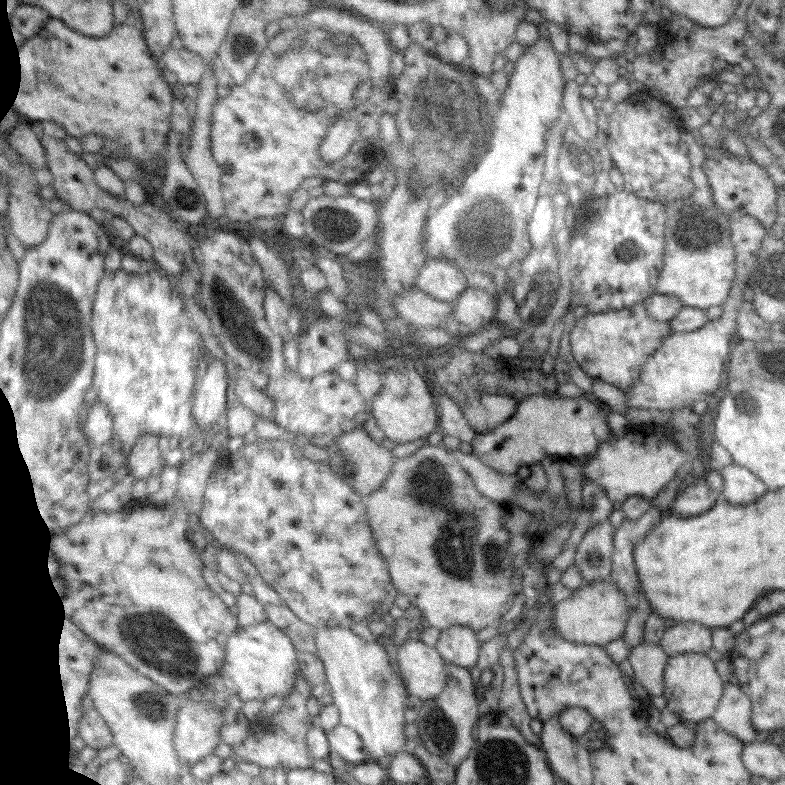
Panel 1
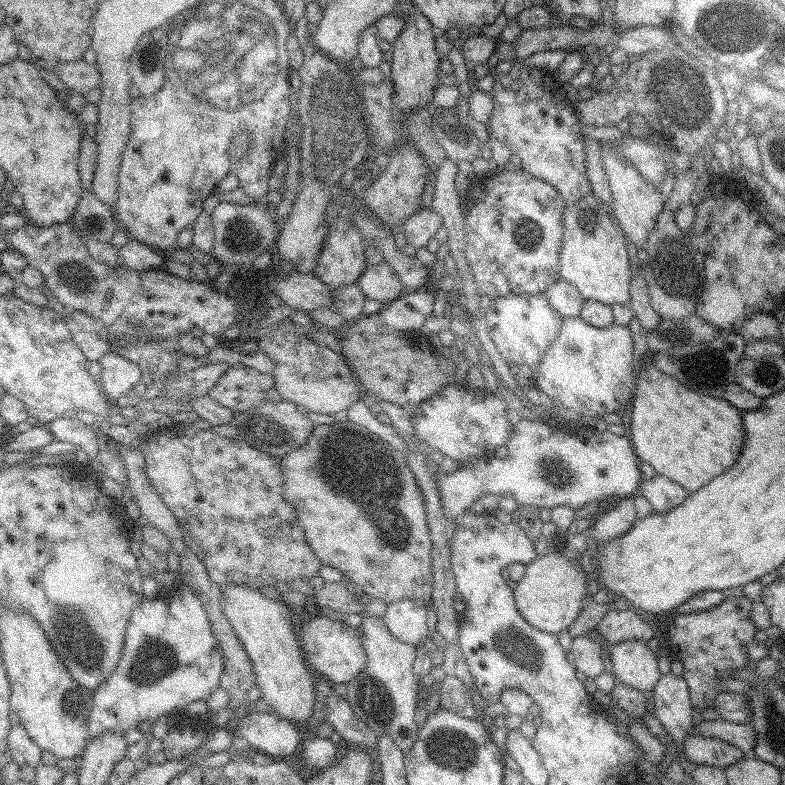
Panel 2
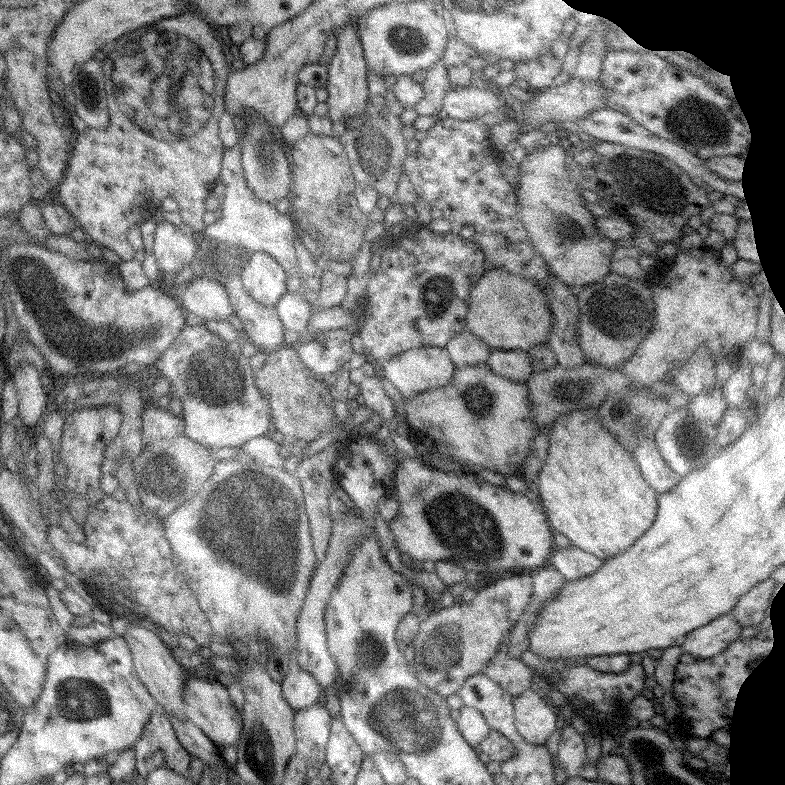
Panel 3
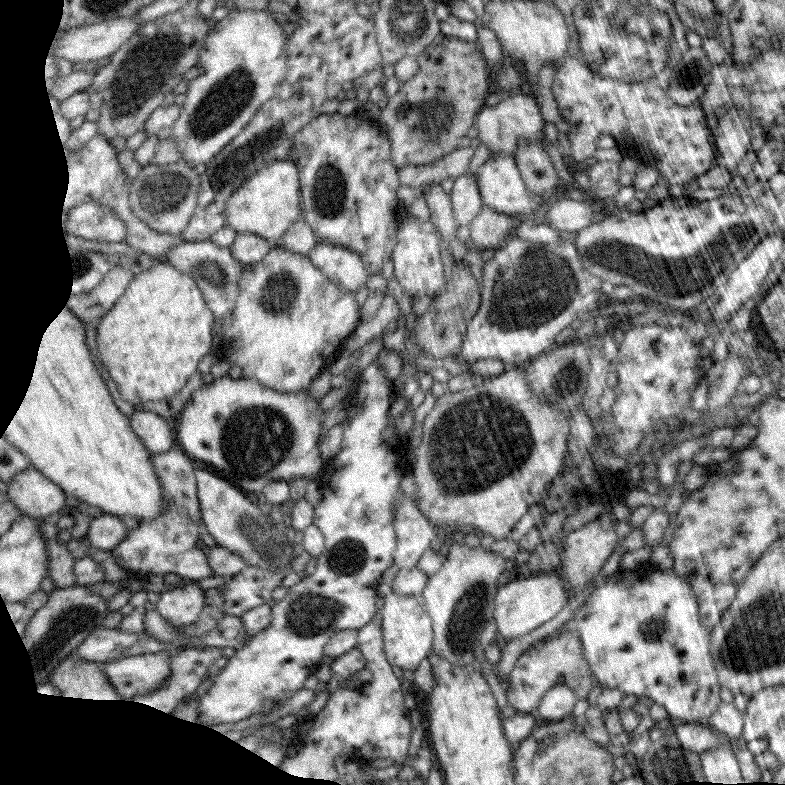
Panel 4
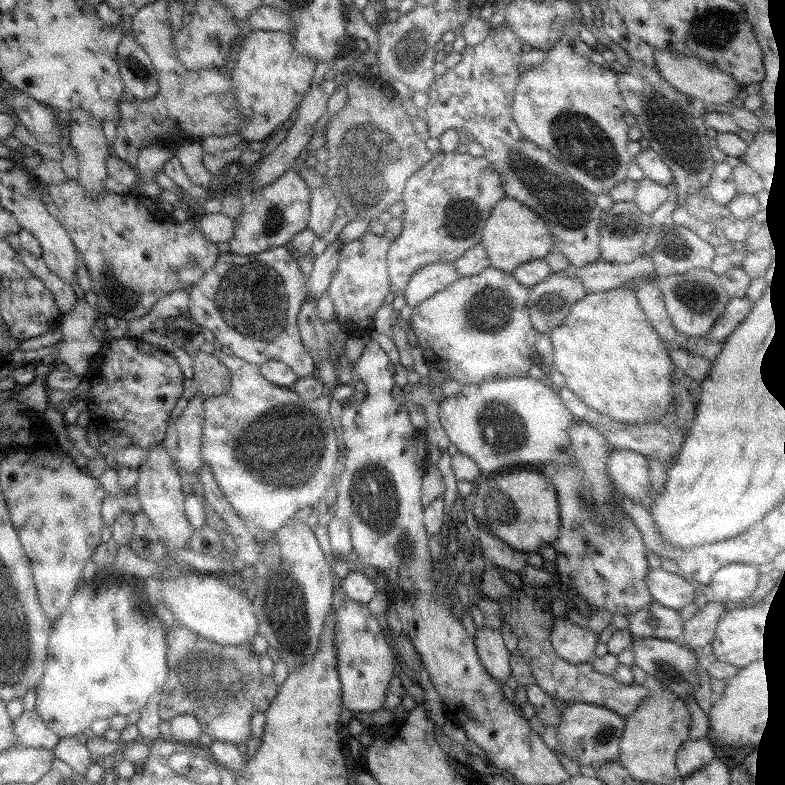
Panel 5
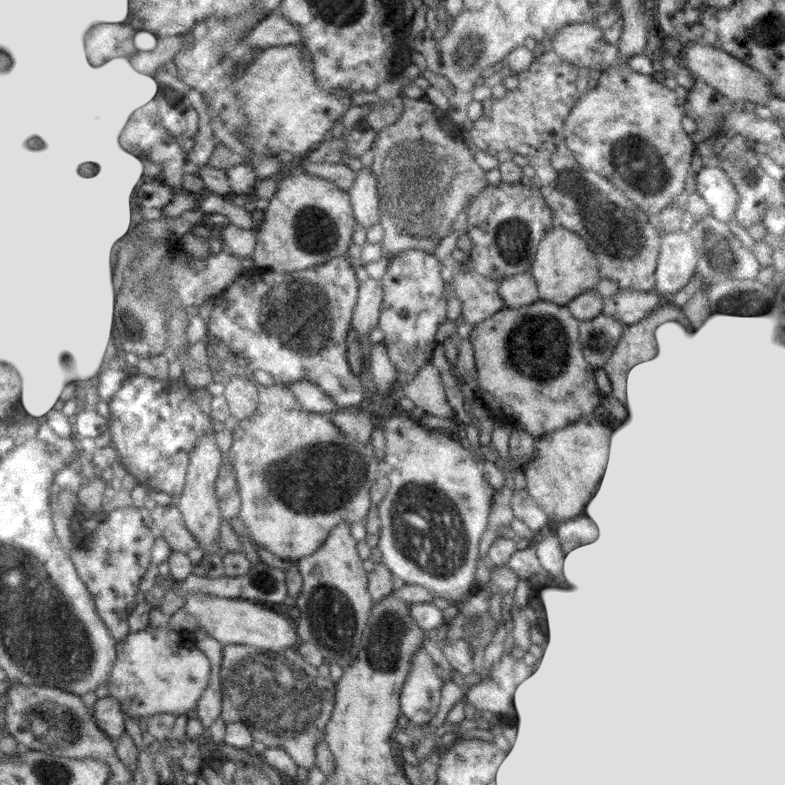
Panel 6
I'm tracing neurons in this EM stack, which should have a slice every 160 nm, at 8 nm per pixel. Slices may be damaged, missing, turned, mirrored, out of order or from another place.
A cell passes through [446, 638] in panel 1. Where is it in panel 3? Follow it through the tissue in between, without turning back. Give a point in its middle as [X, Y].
[298, 690]

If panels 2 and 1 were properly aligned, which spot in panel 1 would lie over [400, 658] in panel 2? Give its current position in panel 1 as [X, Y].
[459, 671]

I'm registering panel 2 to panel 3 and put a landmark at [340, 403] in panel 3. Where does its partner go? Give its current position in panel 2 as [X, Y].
[432, 357]

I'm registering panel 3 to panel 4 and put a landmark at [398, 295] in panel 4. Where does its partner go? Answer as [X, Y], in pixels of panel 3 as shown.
[347, 379]

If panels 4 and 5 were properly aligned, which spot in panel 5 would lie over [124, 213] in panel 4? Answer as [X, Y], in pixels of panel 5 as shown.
[666, 252]

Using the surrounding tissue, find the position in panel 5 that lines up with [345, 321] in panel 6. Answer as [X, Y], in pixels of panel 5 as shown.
[294, 300]

